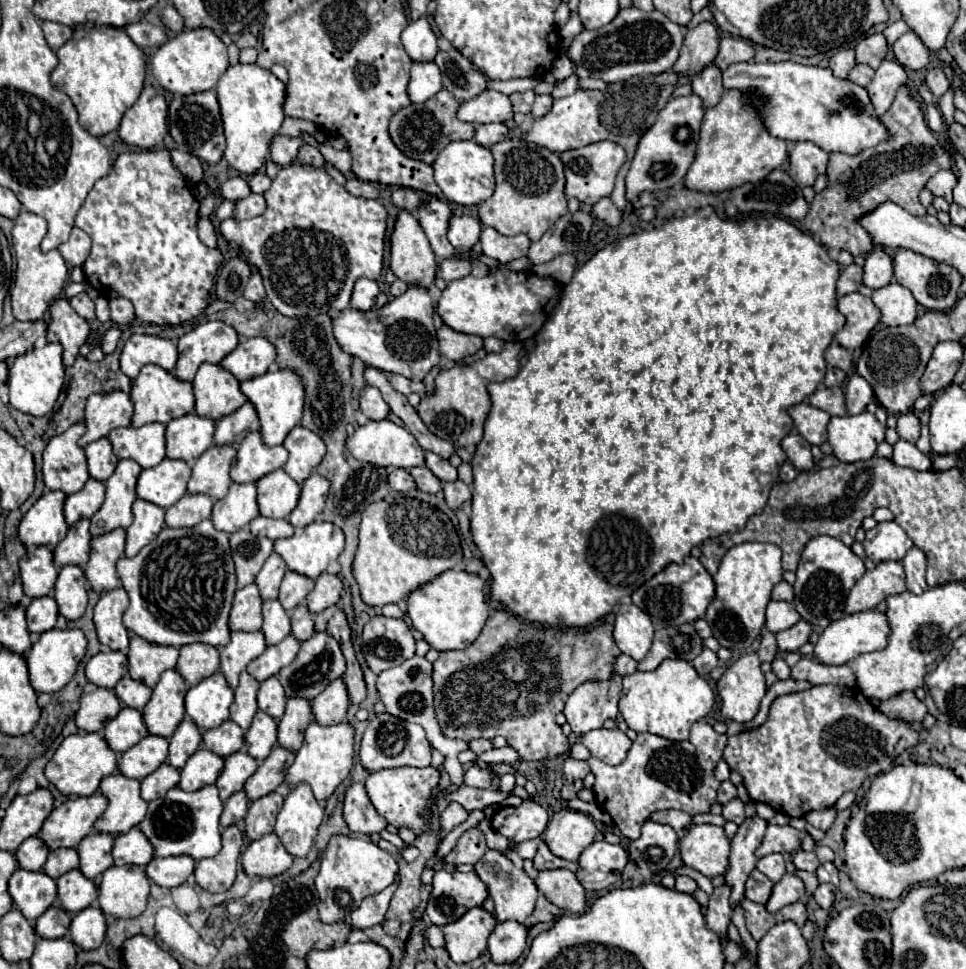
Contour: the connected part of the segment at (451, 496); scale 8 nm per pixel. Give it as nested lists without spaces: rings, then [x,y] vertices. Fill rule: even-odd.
[[[456,480],[456,482],[444,482],[444,484],[442,484],[442,490],[444,490],[446,504],[448,504],[448,508],[452,508],[452,510],[460,508],[466,500],[472,498],[470,488],[468,488],[462,480]]]

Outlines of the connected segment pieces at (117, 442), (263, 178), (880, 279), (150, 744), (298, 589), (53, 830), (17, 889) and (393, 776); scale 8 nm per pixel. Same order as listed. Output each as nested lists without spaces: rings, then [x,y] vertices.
[[[158,422],[140,428],[116,428],[108,434],[108,440],[120,460],[130,458],[138,462],[140,468],[152,468],[166,458],[164,424]]]
[[[256,172],[252,174],[252,178],[248,178],[248,186],[254,194],[264,194],[270,186],[270,178],[264,172]]]
[[[874,248],[864,264],[864,284],[872,290],[892,282],[892,260],[882,248]]]
[[[146,736],[136,746],[120,754],[118,770],[126,778],[144,780],[168,758],[168,740],[162,736]]]
[[[288,570],[284,574],[284,582],[280,586],[280,596],[278,596],[280,604],[284,606],[284,610],[290,612],[296,606],[300,606],[306,600],[306,596],[312,590],[312,586],[314,586],[314,582],[310,578],[300,576],[300,574]]]
[[[92,794],[88,798],[68,798],[62,806],[52,810],[46,818],[40,840],[48,850],[76,848],[84,836],[92,832],[94,822],[106,810],[108,800],[102,794]]]
[[[18,868],[8,880],[8,892],[18,910],[34,922],[56,900],[56,882],[44,872],[26,872]]]
[[[394,768],[394,770],[378,770],[372,772],[364,786],[368,792],[370,802],[374,804],[374,808],[392,824],[392,826],[408,826],[414,834],[422,834],[428,824],[418,816],[422,808],[432,808],[434,810],[434,802],[428,800],[432,790],[438,786],[440,780],[440,772],[436,768]]]

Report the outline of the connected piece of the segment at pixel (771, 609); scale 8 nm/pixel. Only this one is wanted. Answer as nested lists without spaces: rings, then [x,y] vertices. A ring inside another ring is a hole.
[[[770,602],[766,608],[766,628],[776,634],[780,630],[792,628],[796,622],[800,622],[800,614],[794,610],[790,602]]]

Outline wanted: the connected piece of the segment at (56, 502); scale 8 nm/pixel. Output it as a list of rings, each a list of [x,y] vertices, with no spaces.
[[[46,492],[24,514],[18,524],[18,538],[24,546],[56,546],[64,540],[68,524],[64,520],[64,492]]]

